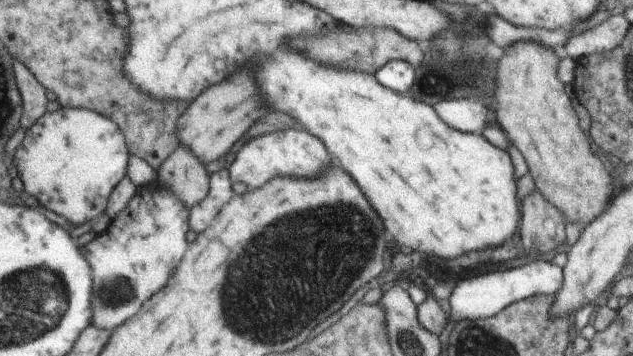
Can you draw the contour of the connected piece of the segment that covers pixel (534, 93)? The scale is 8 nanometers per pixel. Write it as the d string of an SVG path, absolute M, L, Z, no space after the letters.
M519 41L506 47L496 60L496 87L493 95L496 102L493 107L499 127L523 156L536 190L561 213L565 224L581 223L585 226L603 214L607 201L611 201L611 177L603 169L601 161L593 157L587 137L577 127L577 117L569 97L565 95L564 84L557 79L557 53L562 52L547 49L533 41Z

